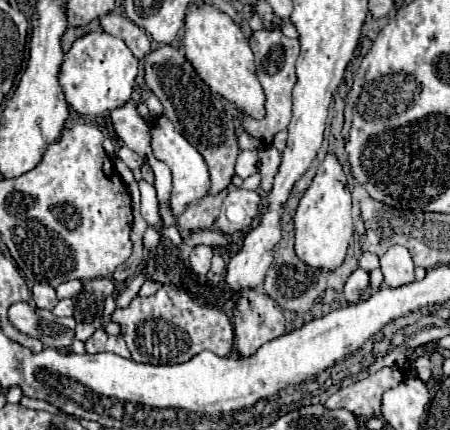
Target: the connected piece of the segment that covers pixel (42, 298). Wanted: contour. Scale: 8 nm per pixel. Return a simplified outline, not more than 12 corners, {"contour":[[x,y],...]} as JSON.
{"contour":[[35,283],[33,301],[39,309],[57,305],[55,289]]}

